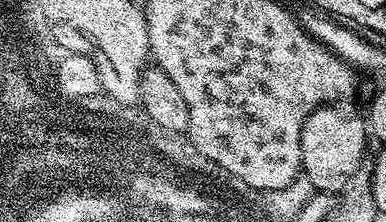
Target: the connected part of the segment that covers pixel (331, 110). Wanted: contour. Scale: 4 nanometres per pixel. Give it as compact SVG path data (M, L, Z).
M334 106L315 108L303 122L300 134L301 171L311 180L315 193L341 192L355 179L368 128L354 116L345 116Z

